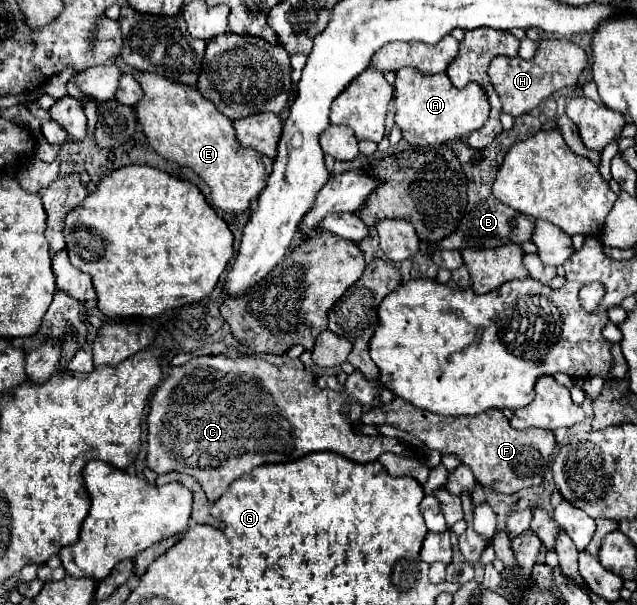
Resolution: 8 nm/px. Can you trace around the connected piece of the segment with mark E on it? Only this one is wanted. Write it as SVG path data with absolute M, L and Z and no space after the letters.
M134 72L134 78L144 90L142 100L136 104L136 122L142 126L148 144L160 156L192 168L210 186L216 208L230 214L248 210L252 198L258 198L266 186L260 154L238 142L232 122L204 100L196 88L156 72Z

